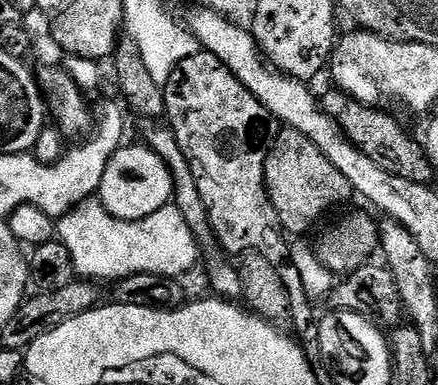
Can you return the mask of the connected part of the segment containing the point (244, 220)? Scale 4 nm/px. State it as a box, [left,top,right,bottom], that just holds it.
[163,49,325,369]

